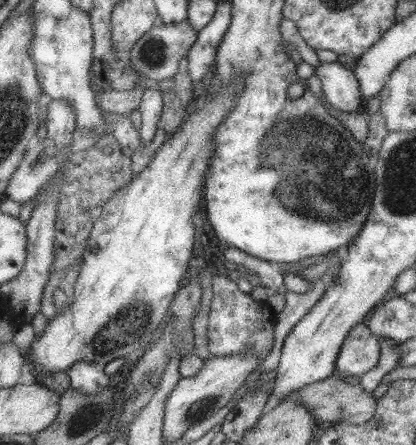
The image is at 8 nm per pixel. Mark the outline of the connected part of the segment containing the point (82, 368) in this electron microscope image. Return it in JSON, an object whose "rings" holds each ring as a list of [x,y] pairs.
{"rings":[[[75,361],[67,371],[69,387],[80,394],[94,394],[108,386],[108,375],[104,374],[100,364]]]}

